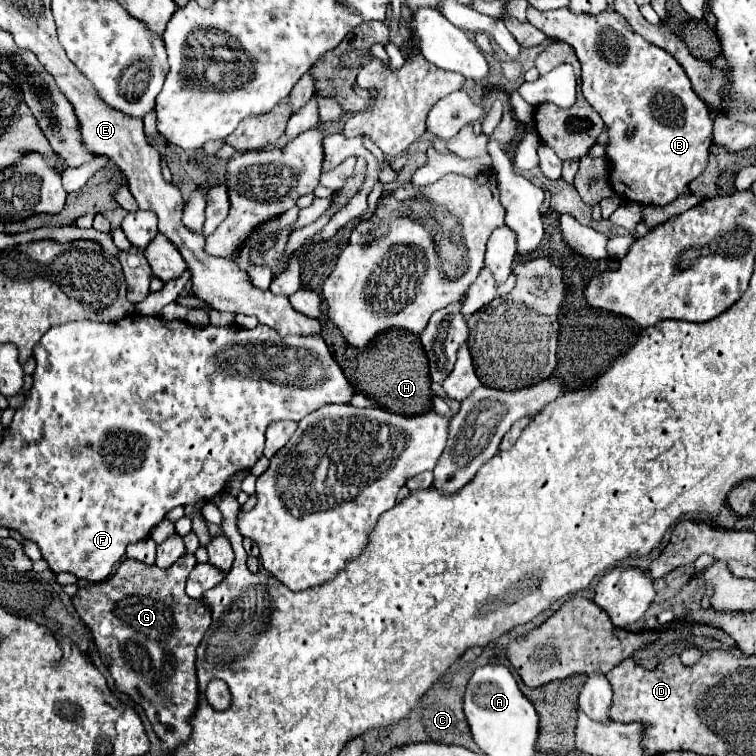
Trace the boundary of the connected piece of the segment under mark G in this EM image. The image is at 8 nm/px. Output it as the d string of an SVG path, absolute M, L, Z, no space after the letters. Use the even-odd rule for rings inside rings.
M192 554L182 556L172 568L162 570L154 564L142 564L138 560L124 560L118 570L102 582L82 586L78 594L72 598L78 616L92 630L94 642L102 656L102 662L108 666L116 688L126 692L136 704L140 704L156 732L156 736L168 744L168 750L174 752L178 746L186 744L192 736L190 720L198 708L198 678L196 678L196 648L204 638L210 626L210 614L206 604L200 600L192 600L186 592L188 568L194 568L196 558Z

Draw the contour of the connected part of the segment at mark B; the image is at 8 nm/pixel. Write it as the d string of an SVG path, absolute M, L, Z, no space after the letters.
M528 6L528 22L532 26L536 26L538 30L542 30L548 38L554 40L564 40L566 44L570 44L576 50L576 56L582 64L582 92L588 100L588 104L600 114L600 118L604 120L606 128L608 128L608 144L606 144L606 154L604 160L608 164L608 184L610 188L624 200L628 202L636 202L642 206L668 206L672 200L676 200L680 194L684 194L686 186L704 170L704 166L708 164L708 156L710 156L710 136L712 136L712 120L710 120L710 112L708 106L704 104L704 100L700 100L700 96L696 96L692 82L688 82L688 74L684 72L684 68L678 64L678 60L674 56L670 56L666 50L650 44L648 40L640 38L640 34L636 34L630 24L624 20L624 16L620 16L618 12L600 12L596 16L588 16L588 14L574 14L568 8L558 8L558 10L536 10L532 6Z

